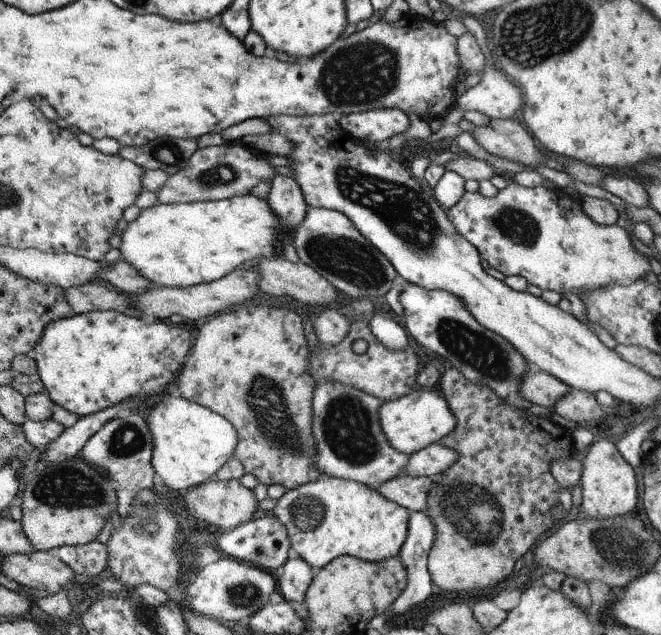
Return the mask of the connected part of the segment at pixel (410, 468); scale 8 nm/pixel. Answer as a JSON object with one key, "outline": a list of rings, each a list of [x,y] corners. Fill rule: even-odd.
{"outline":[[[434,443],[412,453],[403,474],[413,477],[440,476],[458,458],[459,454],[454,449],[448,449],[440,443]]]}

